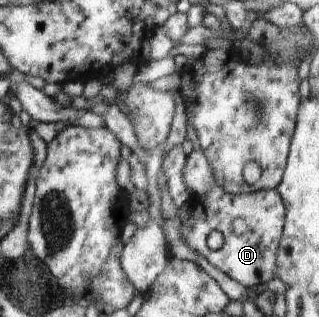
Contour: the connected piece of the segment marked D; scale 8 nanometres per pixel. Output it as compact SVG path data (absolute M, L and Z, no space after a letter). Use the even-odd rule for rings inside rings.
M214 184L203 195L190 192L186 204L191 207L190 217L182 225L181 235L192 251L208 259L210 265L216 266L224 275L236 279L253 292L264 288L270 279L277 277L277 249L285 224L285 205L277 188L230 195L222 186ZM234 219L244 219L246 223L246 231L241 235L232 232ZM214 229L224 237L222 247L217 250L206 246L206 238Z

